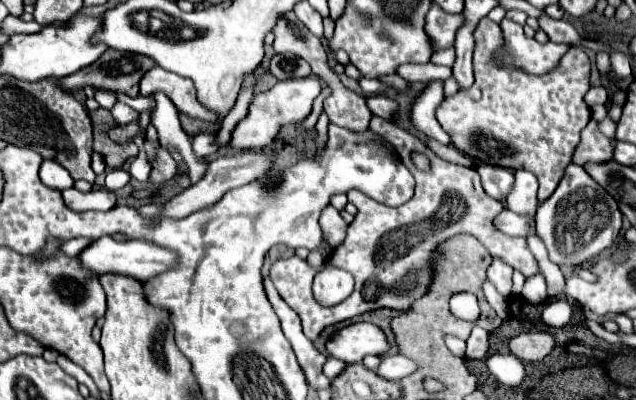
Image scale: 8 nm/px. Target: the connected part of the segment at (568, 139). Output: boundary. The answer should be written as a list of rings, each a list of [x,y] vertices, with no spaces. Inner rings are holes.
[[[489,18],[480,20],[475,30],[473,86],[445,98],[435,114],[449,134],[451,144],[473,160],[533,172],[539,180],[539,202],[545,202],[571,164],[579,144],[579,132],[591,118],[591,110],[585,104],[589,58],[579,46],[571,46],[553,70],[535,76],[515,66],[495,64],[495,50],[503,46],[505,40],[499,24]]]

